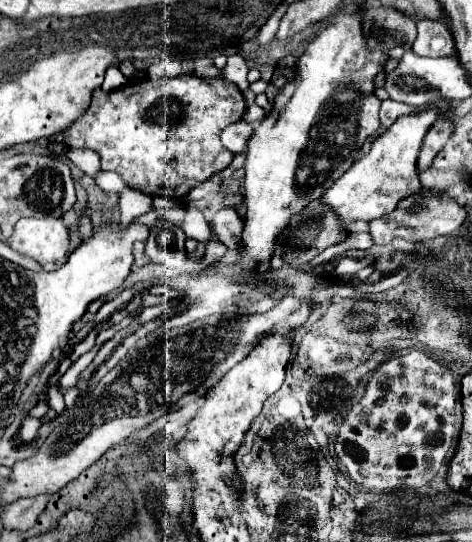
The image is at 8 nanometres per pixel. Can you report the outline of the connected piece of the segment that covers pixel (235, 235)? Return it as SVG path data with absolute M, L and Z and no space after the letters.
M221 209L219 215L215 215L215 219L211 221L211 229L213 229L213 235L225 247L231 247L235 255L237 243L239 243L239 231L243 229L241 215L235 209Z

